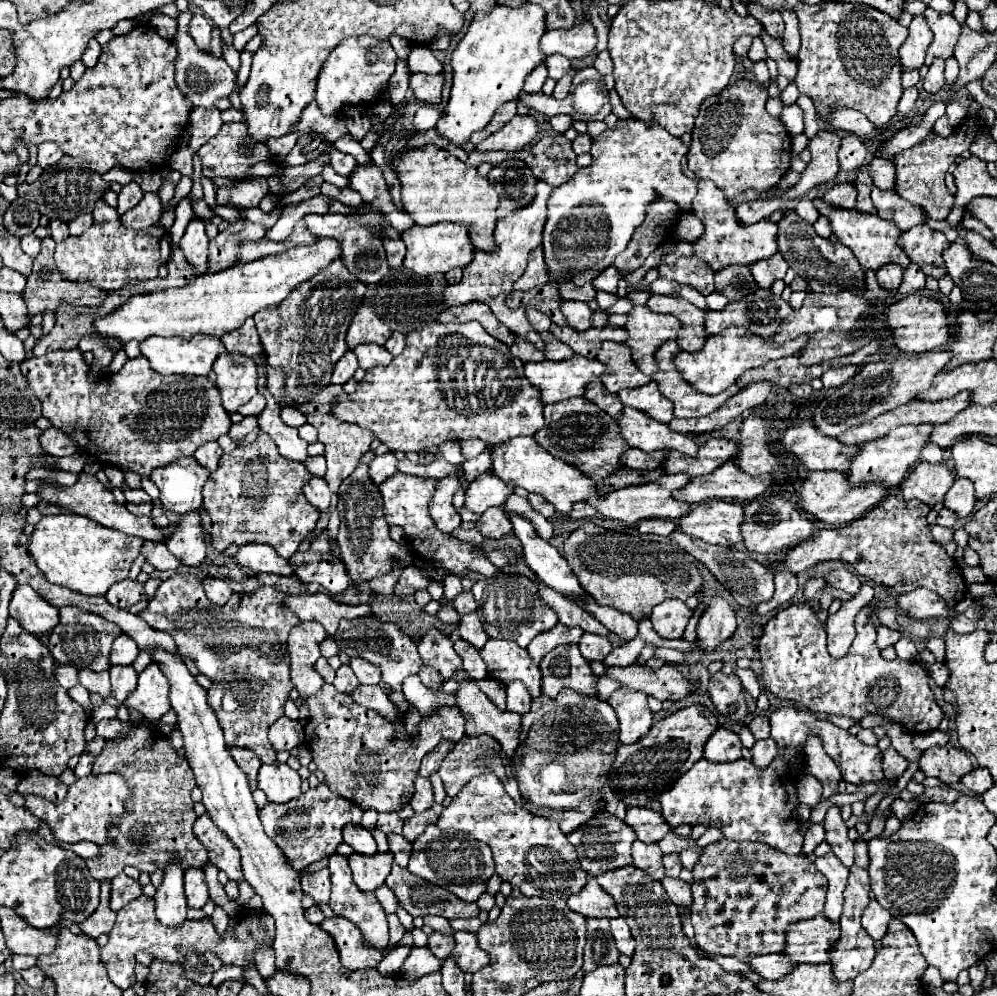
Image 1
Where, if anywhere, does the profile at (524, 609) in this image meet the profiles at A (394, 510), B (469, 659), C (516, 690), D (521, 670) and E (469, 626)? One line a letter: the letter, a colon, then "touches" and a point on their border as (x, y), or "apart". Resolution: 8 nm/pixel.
A: touches (492, 575)
B: apart
C: apart
D: touches (509, 639)
E: touches (482, 624)

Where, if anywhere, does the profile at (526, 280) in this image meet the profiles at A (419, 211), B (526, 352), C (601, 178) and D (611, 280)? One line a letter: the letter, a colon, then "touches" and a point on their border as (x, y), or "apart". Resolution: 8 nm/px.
A: apart
B: apart
C: touches (545, 263)
D: apart

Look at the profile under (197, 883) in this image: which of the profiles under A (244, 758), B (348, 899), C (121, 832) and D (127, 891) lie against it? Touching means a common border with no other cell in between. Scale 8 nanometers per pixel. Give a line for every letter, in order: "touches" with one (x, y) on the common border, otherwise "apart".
A: apart
B: apart
C: touches (195, 867)
D: apart

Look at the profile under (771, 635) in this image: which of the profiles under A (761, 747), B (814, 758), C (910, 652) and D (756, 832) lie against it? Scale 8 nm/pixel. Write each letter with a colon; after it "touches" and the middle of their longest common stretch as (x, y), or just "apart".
A: apart
B: apart
C: touches (905, 659)
D: touches (816, 714)

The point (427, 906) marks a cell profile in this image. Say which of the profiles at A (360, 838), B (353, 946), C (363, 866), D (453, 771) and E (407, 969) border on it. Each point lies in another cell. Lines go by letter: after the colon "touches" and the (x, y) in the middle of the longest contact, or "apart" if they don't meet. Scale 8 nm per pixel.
A: apart
B: apart
C: touches (388, 873)
D: apart
E: apart

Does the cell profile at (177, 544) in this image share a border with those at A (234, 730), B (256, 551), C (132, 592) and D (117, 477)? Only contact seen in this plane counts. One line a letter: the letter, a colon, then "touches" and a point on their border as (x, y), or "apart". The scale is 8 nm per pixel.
A: touches (190, 567)
B: apart
C: apart
D: apart

